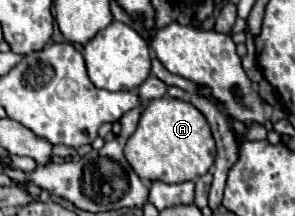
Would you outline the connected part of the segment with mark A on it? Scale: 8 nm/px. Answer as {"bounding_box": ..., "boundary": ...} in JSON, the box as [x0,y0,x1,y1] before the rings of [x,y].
{"bounding_box":[125,98,215,184],"boundary":[[[157,98],[141,112],[139,126],[125,144],[125,158],[141,180],[165,180],[167,184],[175,184],[195,180],[209,172],[215,162],[215,140],[205,116],[193,104],[177,98]]]}

